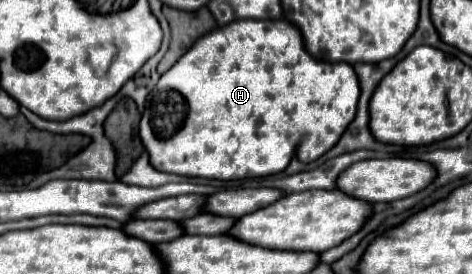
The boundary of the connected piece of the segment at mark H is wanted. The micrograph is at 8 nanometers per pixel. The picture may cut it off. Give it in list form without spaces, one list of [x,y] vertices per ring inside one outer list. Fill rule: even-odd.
[[[240,19],[232,21],[224,27],[216,27],[214,31],[200,37],[192,49],[188,49],[156,83],[156,87],[150,91],[146,99],[146,109],[142,113],[140,121],[140,139],[150,155],[150,165],[158,171],[176,173],[184,177],[204,177],[204,179],[218,179],[218,181],[230,181],[230,179],[246,179],[246,177],[266,177],[280,173],[288,167],[288,163],[296,157],[302,163],[316,161],[322,157],[328,149],[334,147],[338,137],[346,131],[346,125],[354,119],[356,107],[360,97],[360,85],[354,69],[348,63],[324,63],[310,57],[304,49],[302,35],[290,21],[278,19],[278,21],[256,21],[256,19]]]

